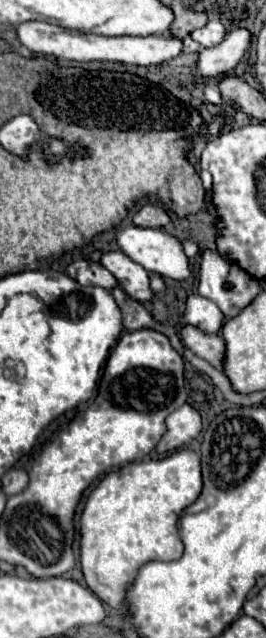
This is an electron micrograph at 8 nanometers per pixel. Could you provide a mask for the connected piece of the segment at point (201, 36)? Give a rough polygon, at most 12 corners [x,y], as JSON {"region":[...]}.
{"region":[[218,19],[190,35],[204,47],[222,43],[226,29]]}

